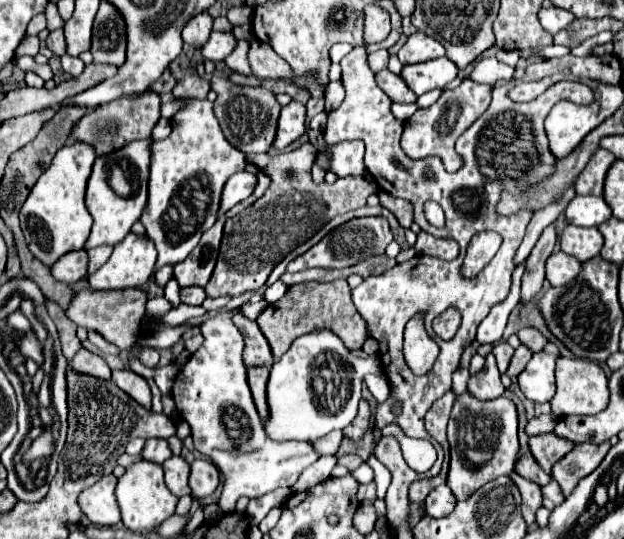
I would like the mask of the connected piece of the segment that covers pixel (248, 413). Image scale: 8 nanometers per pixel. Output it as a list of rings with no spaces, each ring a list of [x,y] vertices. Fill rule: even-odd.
[[[223,311],[211,319],[207,319],[201,325],[201,333],[205,337],[203,345],[189,357],[189,361],[179,369],[171,397],[177,405],[177,411],[181,413],[181,417],[189,423],[191,427],[191,437],[195,443],[195,449],[201,451],[203,455],[211,457],[215,461],[215,465],[221,469],[221,473],[225,475],[225,485],[221,491],[221,499],[219,499],[219,507],[221,511],[235,511],[235,503],[239,497],[249,497],[249,499],[259,499],[275,489],[283,489],[283,487],[293,487],[299,479],[299,475],[303,473],[305,467],[309,467],[311,463],[315,463],[319,459],[319,455],[313,451],[311,443],[303,443],[303,441],[273,441],[263,427],[263,421],[257,413],[257,407],[251,399],[251,391],[247,385],[247,375],[245,375],[245,365],[241,359],[243,353],[243,335],[239,333],[239,329],[233,325],[231,317],[237,313],[235,311]]]

